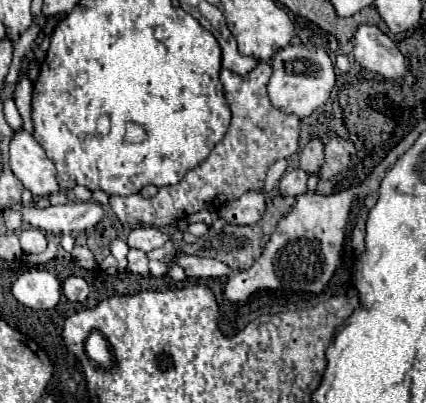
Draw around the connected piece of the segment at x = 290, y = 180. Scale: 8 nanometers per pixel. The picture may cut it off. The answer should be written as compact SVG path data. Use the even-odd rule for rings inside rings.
M293 168L279 180L281 196L299 196L307 190L307 174L301 168Z

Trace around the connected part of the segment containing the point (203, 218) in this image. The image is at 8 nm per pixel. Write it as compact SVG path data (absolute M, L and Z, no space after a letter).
M209 210L195 212L195 214L187 216L187 222L189 222L189 224L193 224L193 222L205 222L205 224L209 226L209 224L211 224L211 222L215 222L215 220L217 220L217 214L213 214L213 212L209 212Z

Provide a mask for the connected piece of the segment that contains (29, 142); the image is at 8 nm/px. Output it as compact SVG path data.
M15 132L11 140L11 170L33 196L51 196L59 192L55 164L29 132Z

